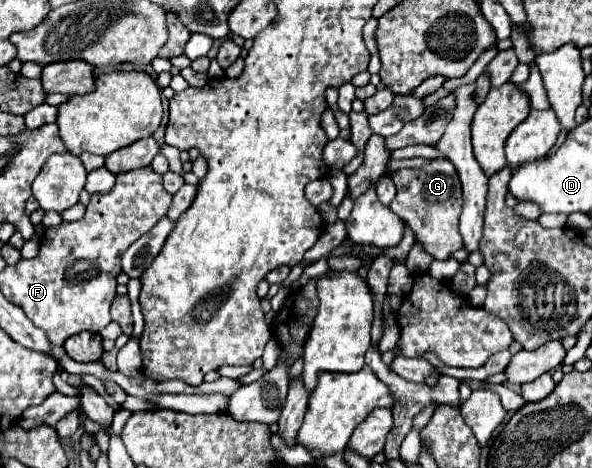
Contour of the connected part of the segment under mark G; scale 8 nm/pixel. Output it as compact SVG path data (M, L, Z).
M433 160L423 168L397 170L393 174L397 196L391 204L391 210L411 226L415 240L439 260L447 260L455 250L463 248L463 238L459 234L459 214L463 206L461 182L455 172L455 166L449 160Z

